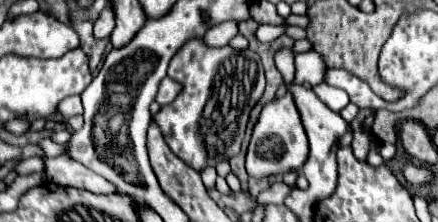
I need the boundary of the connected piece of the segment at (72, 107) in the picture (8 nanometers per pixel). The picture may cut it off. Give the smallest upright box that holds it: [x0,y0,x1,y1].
[57,95,83,119]

